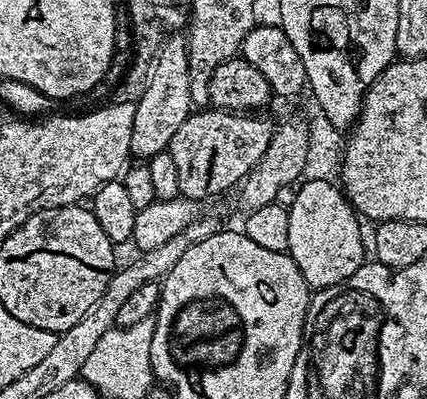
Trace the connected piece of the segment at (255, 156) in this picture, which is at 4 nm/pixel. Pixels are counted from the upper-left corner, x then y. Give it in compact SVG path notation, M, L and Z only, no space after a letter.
M213 107L205 111L191 112L190 118L180 123L180 131L172 135L169 152L176 163L176 175L180 175L180 194L202 203L205 197L218 197L230 188L241 186L243 179L262 161L268 151L268 143L274 138L275 122L270 122L266 115L243 115L231 113Z

